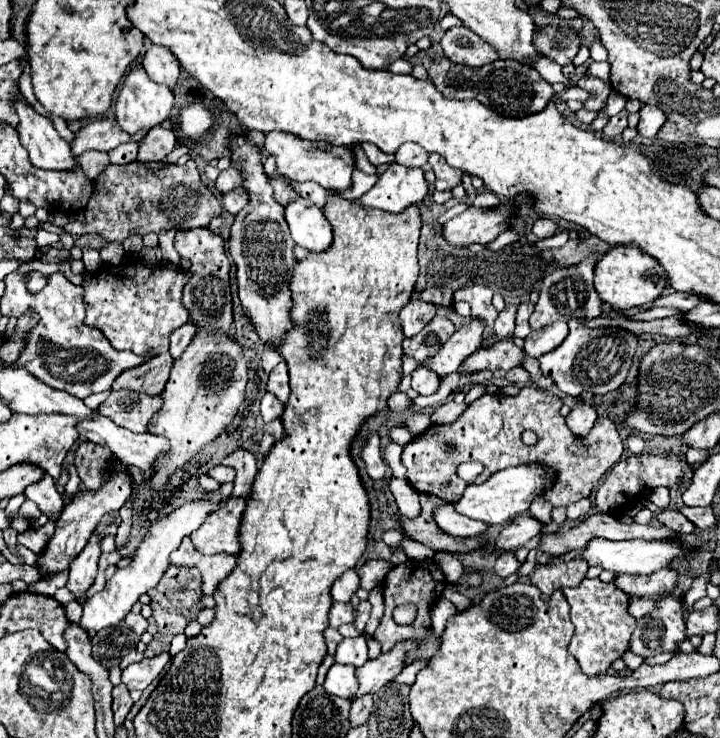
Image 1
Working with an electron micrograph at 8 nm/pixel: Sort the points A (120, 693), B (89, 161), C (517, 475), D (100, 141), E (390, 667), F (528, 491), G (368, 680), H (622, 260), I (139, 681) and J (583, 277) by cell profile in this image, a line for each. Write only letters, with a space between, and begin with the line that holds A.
A
B
C F
D
E G
H
I
J

